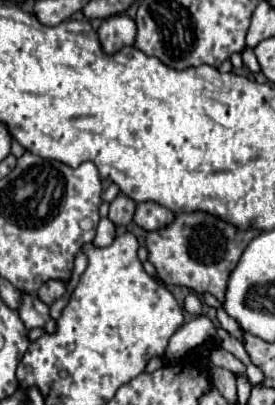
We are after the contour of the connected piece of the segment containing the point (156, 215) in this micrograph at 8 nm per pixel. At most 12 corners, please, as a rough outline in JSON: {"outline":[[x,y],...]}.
{"outline":[[153,201],[139,203],[133,221],[145,231],[165,227],[173,213]]}

